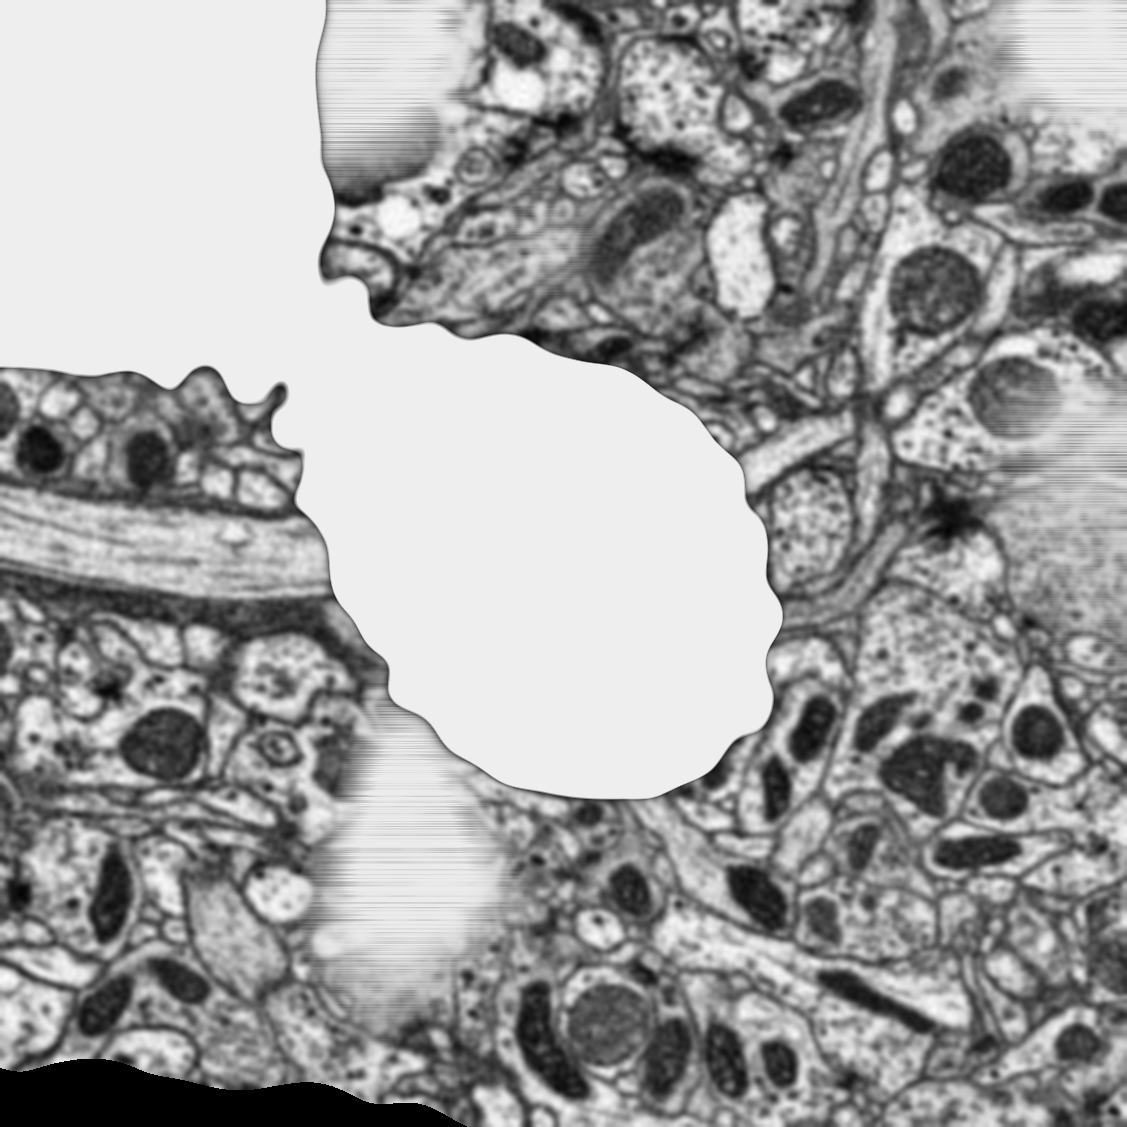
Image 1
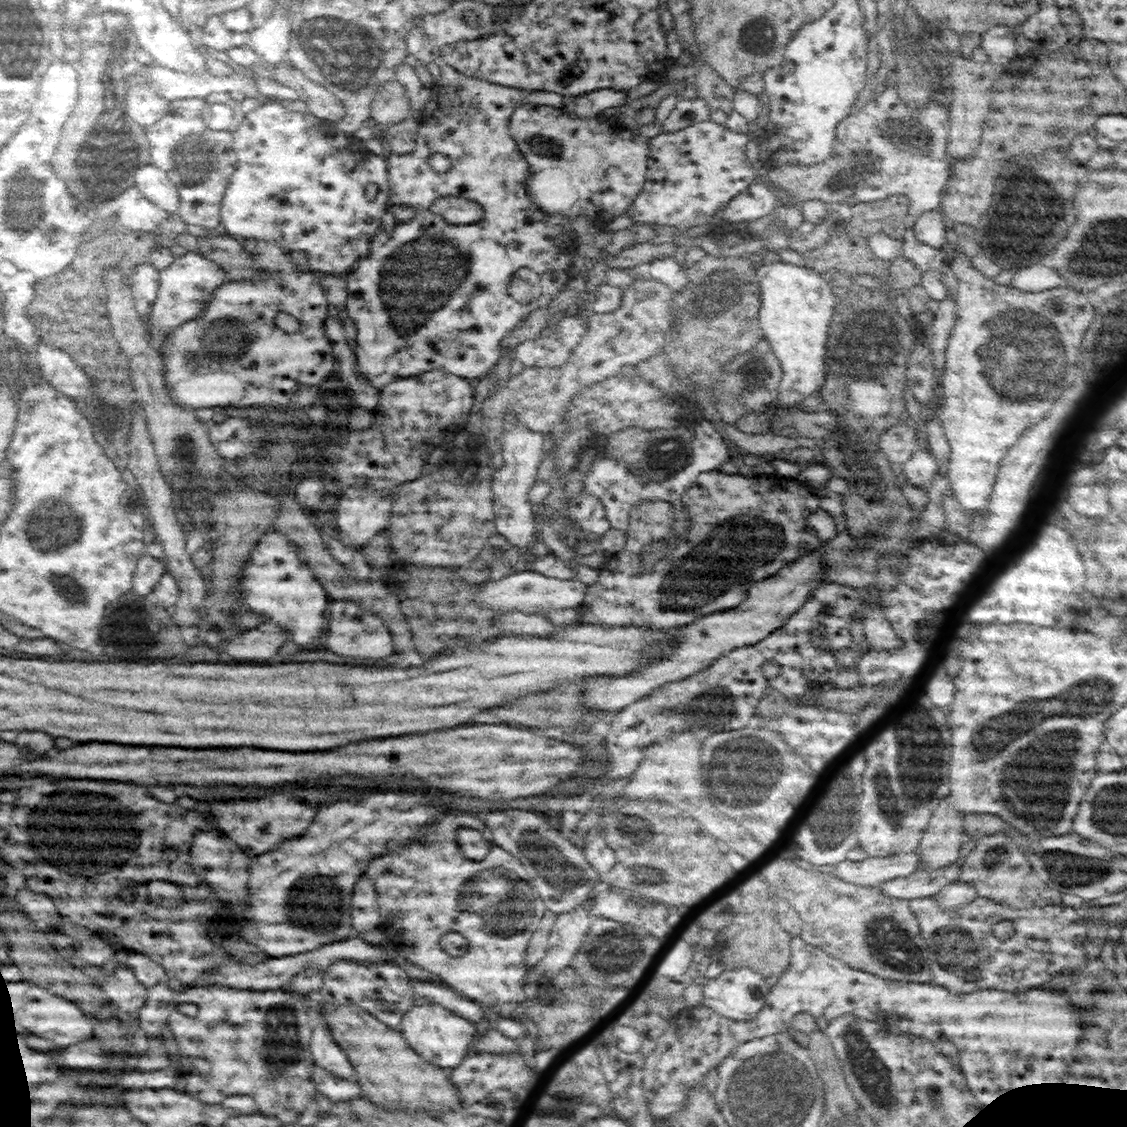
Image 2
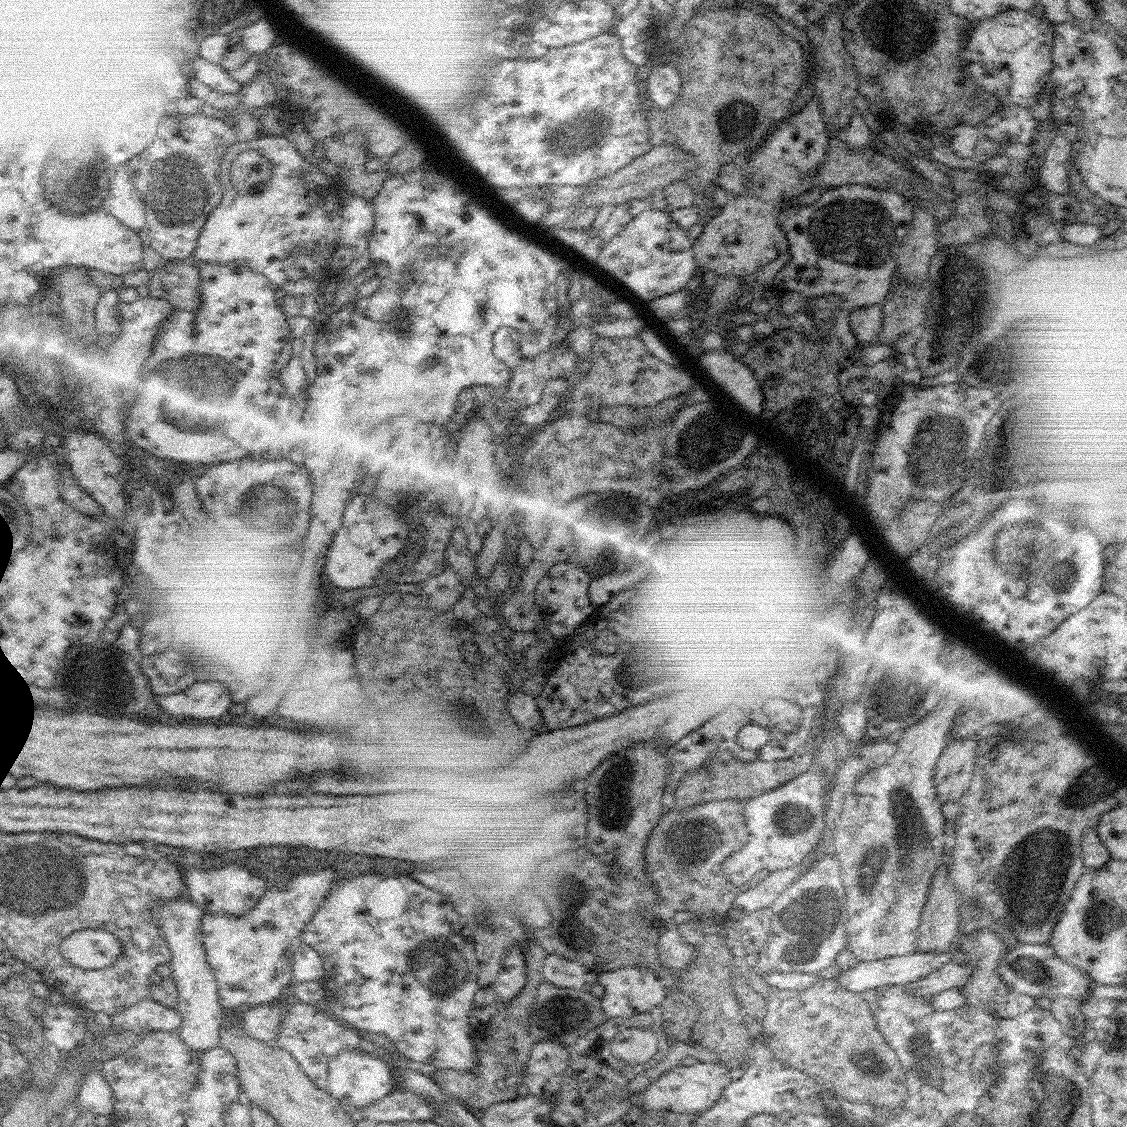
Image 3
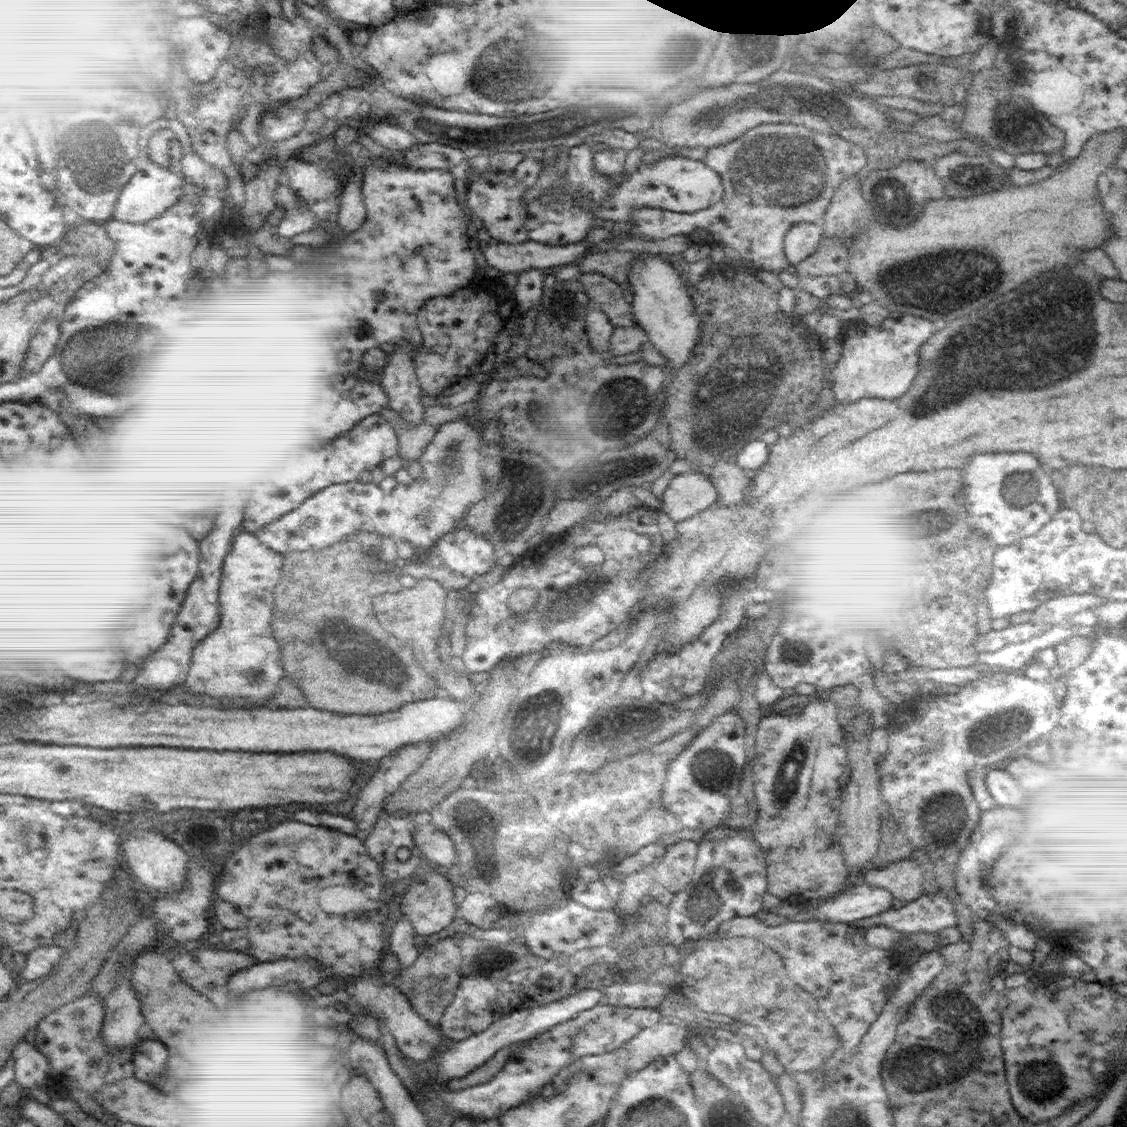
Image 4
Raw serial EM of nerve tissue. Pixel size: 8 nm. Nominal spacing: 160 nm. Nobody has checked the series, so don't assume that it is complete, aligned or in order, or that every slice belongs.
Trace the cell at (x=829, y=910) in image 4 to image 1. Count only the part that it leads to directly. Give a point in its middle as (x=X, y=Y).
(x=710, y=817)

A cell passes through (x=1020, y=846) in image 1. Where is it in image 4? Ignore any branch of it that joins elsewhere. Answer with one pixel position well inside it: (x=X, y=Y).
(x=934, y=913)

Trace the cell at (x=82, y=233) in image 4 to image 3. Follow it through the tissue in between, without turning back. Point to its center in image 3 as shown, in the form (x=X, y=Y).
(x=178, y=282)

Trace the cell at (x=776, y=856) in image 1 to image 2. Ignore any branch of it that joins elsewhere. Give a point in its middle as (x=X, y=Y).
(x=944, y=836)

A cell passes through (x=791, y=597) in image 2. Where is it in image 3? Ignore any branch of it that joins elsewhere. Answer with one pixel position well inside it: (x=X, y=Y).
(x=554, y=758)

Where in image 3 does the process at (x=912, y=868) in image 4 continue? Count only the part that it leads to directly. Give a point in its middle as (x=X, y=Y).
(x=985, y=950)

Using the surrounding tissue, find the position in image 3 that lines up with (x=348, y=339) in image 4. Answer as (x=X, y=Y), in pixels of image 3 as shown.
(x=424, y=372)

